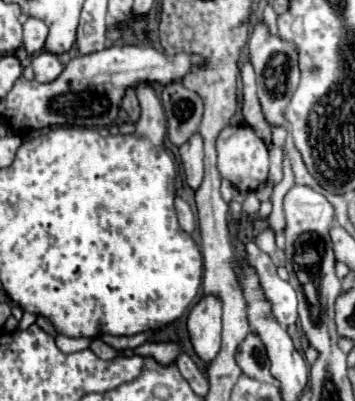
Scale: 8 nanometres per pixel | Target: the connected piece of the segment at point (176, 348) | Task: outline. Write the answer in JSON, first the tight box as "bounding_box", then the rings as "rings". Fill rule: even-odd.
{"bounding_box":[134,343,180,365],"rings":[[[144,343],[144,345],[136,347],[134,353],[140,357],[152,355],[156,361],[166,365],[166,363],[174,361],[174,357],[180,353],[180,345],[176,345],[176,343]]]}

